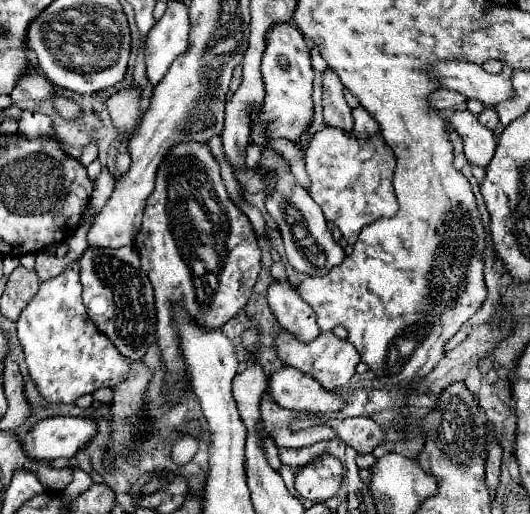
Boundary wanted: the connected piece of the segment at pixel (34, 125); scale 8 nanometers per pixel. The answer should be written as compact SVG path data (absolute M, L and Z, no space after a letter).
M26 110L26 112L22 112L18 134L24 138L32 138L32 140L34 138L54 138L56 130L54 130L50 116Z

